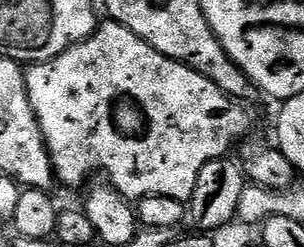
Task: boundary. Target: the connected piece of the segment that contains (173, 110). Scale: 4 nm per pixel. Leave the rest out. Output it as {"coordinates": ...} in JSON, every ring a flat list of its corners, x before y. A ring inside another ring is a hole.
{"coordinates":[[109,18,97,27,88,40,82,40,79,44,72,45,65,52,54,57,53,60,31,65,24,73,24,85,30,98,30,106,38,118,38,126,42,130,48,153,52,159,55,179,59,183,61,180,62,183,76,188,91,172,104,171,108,175,105,176,107,183,118,189,125,200,129,202,139,202,146,196,165,196,185,202,191,201,202,166,206,166,206,162,225,159,231,153,228,151,231,150,236,135,244,136,252,128,252,120,248,117,247,110,240,105,243,103,228,96,217,84,210,82,210,78,206,78,200,72,195,72,193,68,188,67,187,63,172,60,168,56,162,55,158,50,154,50,154,46,150,46,140,38,138,34,132,33,126,26]]}

